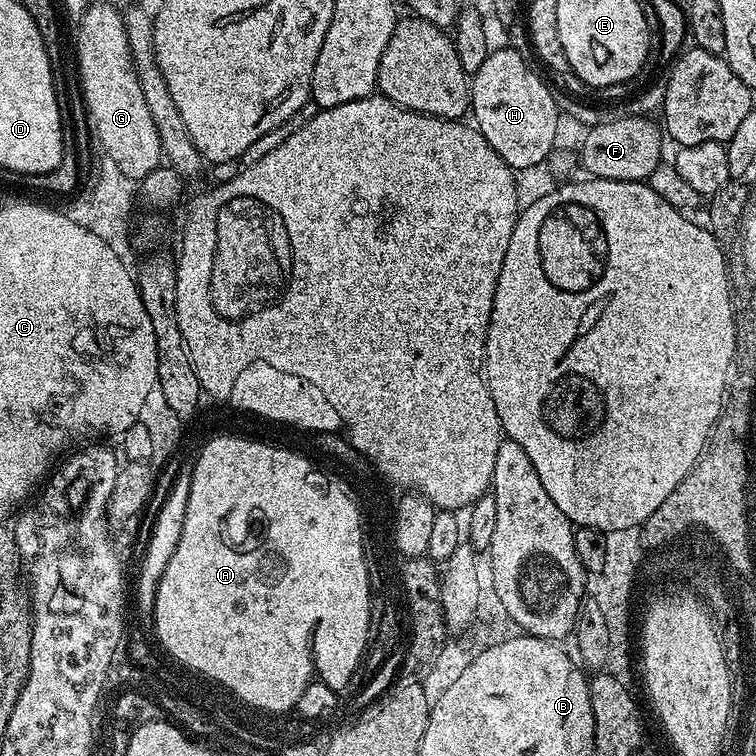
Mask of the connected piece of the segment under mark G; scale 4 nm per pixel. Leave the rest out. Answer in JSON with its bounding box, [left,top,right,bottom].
[76,2,164,181]

